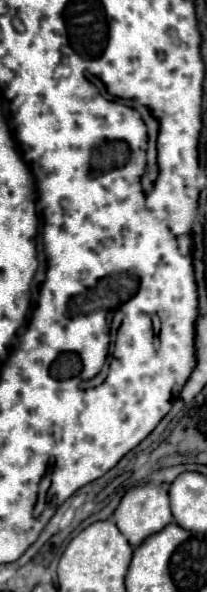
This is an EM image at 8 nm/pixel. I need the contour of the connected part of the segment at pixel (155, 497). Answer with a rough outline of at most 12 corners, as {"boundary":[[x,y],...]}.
{"boundary":[[163,485],[129,489],[113,521],[133,547],[173,521]]}

